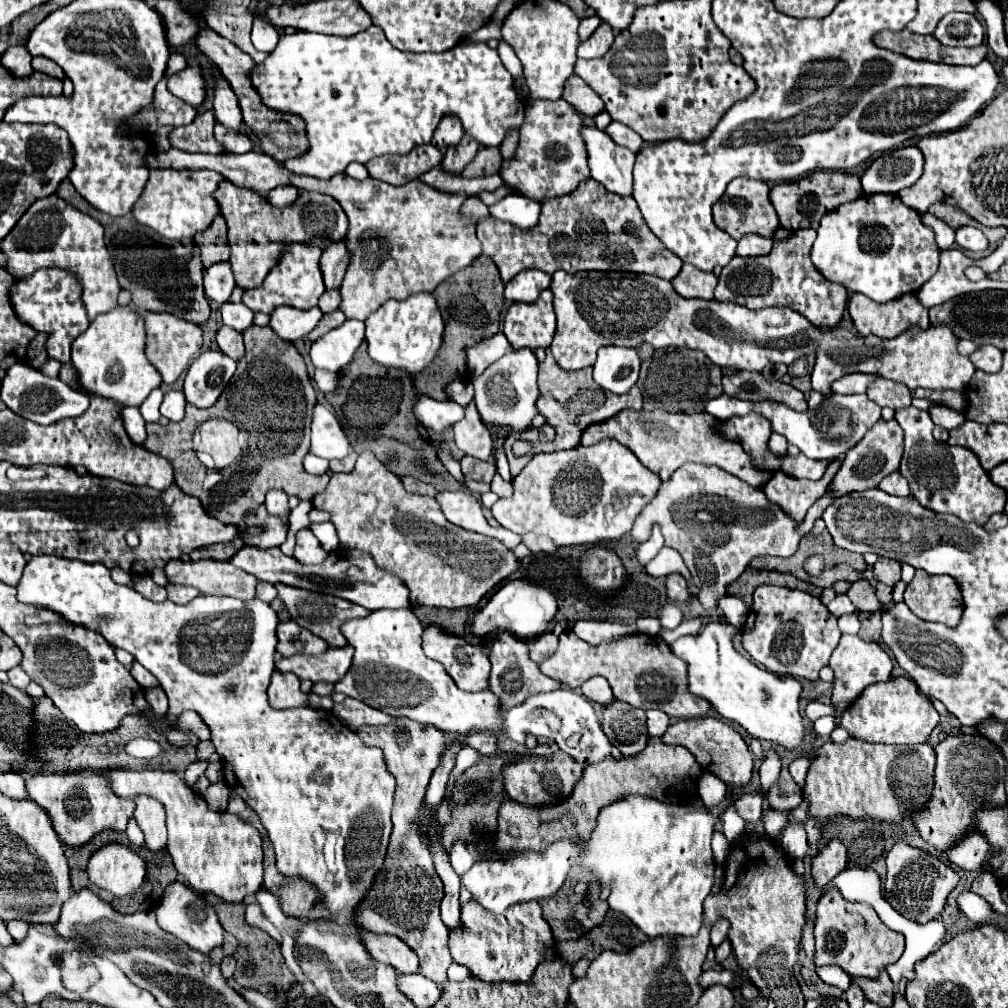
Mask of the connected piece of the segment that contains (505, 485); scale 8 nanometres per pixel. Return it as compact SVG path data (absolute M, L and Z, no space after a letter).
M498 473L494 475L492 479L492 491L498 495L498 497L510 497L512 495L512 485L508 481L504 481Z

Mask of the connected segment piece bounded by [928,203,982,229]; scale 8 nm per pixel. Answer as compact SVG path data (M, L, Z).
M934 203L930 209L928 209L932 215L936 215L938 219L942 219L944 223L948 223L952 229L958 229L962 225L974 225L974 227L982 227L978 225L976 221L972 221L964 211L960 211L958 207L950 207L950 205L944 205L944 203Z

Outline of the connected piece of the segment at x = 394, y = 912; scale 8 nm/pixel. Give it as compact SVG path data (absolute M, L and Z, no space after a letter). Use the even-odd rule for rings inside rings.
M392 717L396 719L396 723L388 723L388 725L380 725L380 727L360 727L356 729L356 733L360 735L364 745L372 745L372 747L380 747L384 751L386 763L388 763L388 771L396 777L398 785L396 785L396 795L394 795L394 809L392 809L392 835L390 835L390 845L388 845L388 855L386 861L380 869L380 873L374 879L372 889L368 891L366 899L360 903L358 911L356 911L356 923L372 933L390 933L400 937L402 941L406 941L416 955L420 957L420 969L418 973L426 975L428 979L436 981L436 983L444 983L446 981L446 969L452 965L452 957L448 951L448 939L450 939L450 929L444 925L444 921L440 919L440 901L444 897L444 885L440 883L434 863L432 863L432 855L428 851L428 847L424 845L424 839L420 837L420 829L416 825L418 819L418 807L424 799L428 781L432 777L432 771L438 767L440 763L440 755L448 743L448 735L446 731L440 731L432 725L424 725L424 723L416 723L412 719L400 719L400 717Z

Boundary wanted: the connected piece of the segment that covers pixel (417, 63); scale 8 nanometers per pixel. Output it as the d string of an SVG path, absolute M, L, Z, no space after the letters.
M376 25L368 27L366 31L352 35L352 37L336 37L336 35L322 35L322 33L310 33L310 31L296 31L292 35L282 35L276 49L260 63L256 65L256 69L250 73L252 75L252 83L258 89L262 101L266 107L272 107L276 111L286 111L286 113L296 113L306 121L306 133L310 139L310 151L304 157L298 159L288 159L284 163L284 167L288 171L292 171L294 175L306 175L306 177L316 177L322 181L332 179L338 173L344 173L344 169L348 167L348 163L358 161L358 163L368 163L372 157L378 155L408 155L414 147L430 143L432 133L436 129L436 125L442 121L444 115L456 115L464 127L464 133L470 135L472 139L476 139L480 145L484 147L500 147L502 139L510 133L510 131L518 131L524 123L524 109L526 103L518 97L518 91L514 87L514 79L512 75L504 69L496 49L490 49L486 43L458 43L456 47L452 47L452 51L442 51L442 53L406 53L400 51L396 47L392 47L392 43L388 43L384 31Z

